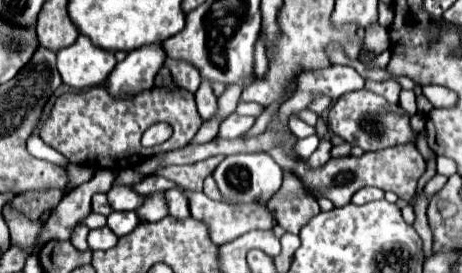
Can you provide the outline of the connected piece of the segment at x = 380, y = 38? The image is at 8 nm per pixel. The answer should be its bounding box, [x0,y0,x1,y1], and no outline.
[365,23,389,53]

